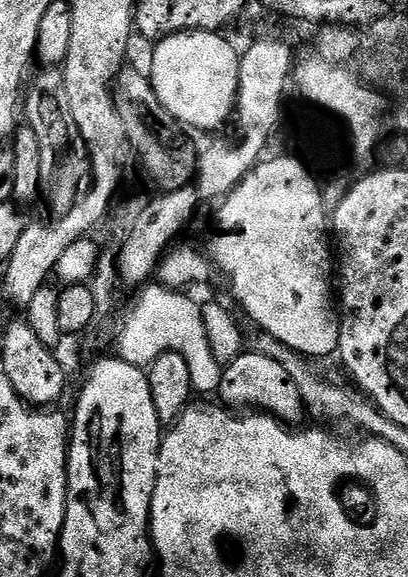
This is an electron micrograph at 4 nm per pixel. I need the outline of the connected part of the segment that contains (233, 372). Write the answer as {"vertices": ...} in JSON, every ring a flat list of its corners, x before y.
{"vertices":[[253,350,243,351,241,356,223,367,216,396,223,405,234,410,257,410,287,426,303,423,303,403,295,382,288,376,288,370,284,370,284,367,280,366,279,362,274,362,271,357,265,357,264,354]]}

